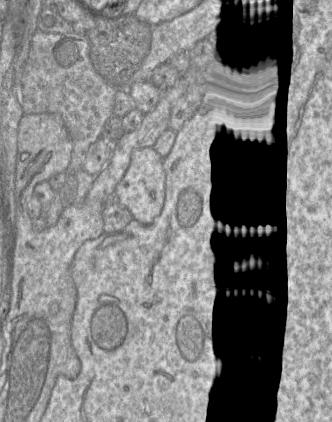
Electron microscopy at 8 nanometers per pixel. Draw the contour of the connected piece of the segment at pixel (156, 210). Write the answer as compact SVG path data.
M153 147L134 150L130 165L117 184L114 199L127 208L140 224L152 224L161 214L166 192L166 174L162 156Z

